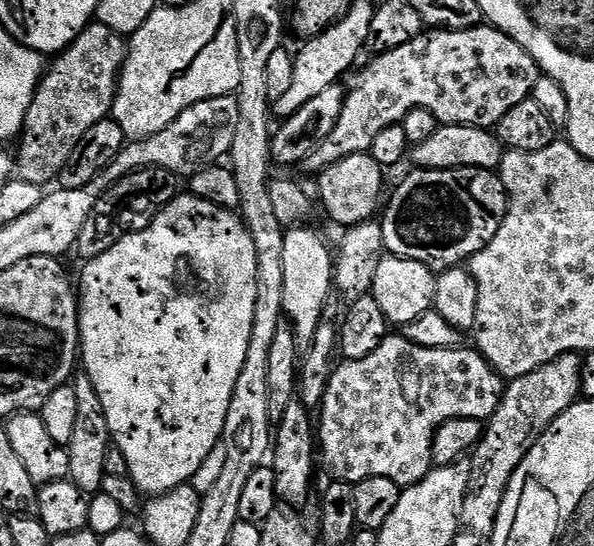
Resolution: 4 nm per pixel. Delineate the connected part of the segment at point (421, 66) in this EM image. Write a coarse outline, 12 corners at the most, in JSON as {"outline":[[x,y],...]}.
{"outline":[[488,23],[430,28],[374,56],[320,175],[416,109],[492,130],[530,100],[537,61]]}

